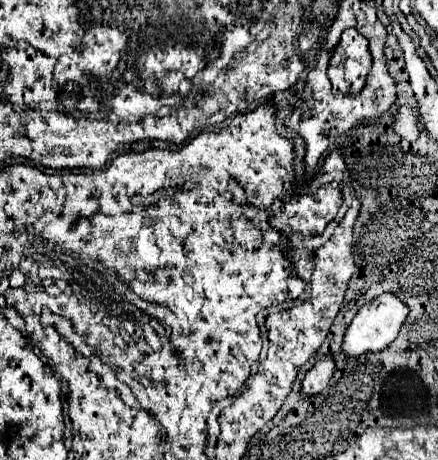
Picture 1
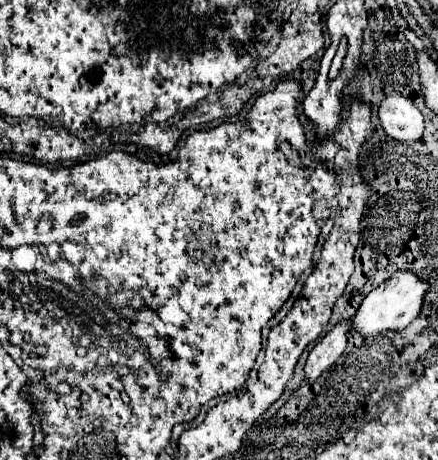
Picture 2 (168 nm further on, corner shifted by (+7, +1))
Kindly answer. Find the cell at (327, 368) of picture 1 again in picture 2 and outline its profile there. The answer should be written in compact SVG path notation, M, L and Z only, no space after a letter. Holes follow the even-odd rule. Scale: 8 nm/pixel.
M339 321L311 349L311 353L307 357L307 365L305 365L305 373L307 373L309 381L315 381L317 377L321 377L321 373L327 371L337 361L337 357L343 353L345 345L347 345L347 337L349 337L351 329L353 329L351 321Z

